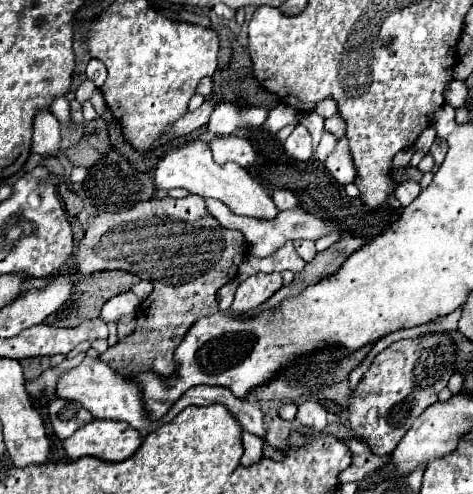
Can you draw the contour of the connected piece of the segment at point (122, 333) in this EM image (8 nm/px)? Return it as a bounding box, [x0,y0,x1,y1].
[117,315,136,339]

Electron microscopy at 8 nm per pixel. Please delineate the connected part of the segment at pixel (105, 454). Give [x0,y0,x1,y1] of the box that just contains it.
[63,420,143,462]

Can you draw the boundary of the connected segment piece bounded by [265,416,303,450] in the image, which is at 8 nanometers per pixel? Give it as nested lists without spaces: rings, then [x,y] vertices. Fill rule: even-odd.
[[[275,416],[275,418],[271,420],[271,424],[269,424],[269,428],[267,428],[265,442],[267,442],[267,444],[271,444],[273,448],[281,450],[283,446],[287,446],[287,444],[289,444],[287,436],[291,434],[291,430],[293,430],[293,428],[303,430],[303,426],[301,426],[297,420],[289,422],[289,420],[283,420],[281,416]]]

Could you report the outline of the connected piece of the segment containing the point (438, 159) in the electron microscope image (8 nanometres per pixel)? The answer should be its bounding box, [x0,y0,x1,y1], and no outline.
[429,140,447,166]

